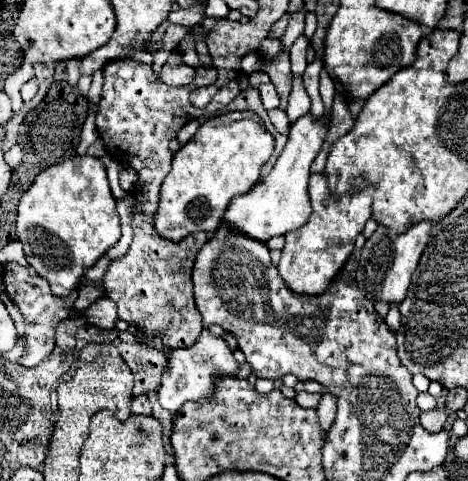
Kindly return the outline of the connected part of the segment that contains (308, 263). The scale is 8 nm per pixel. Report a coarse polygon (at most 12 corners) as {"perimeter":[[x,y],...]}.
{"perimeter":[[309,178],[311,218],[285,234],[277,270],[321,296],[371,218],[367,186],[337,200]]}

